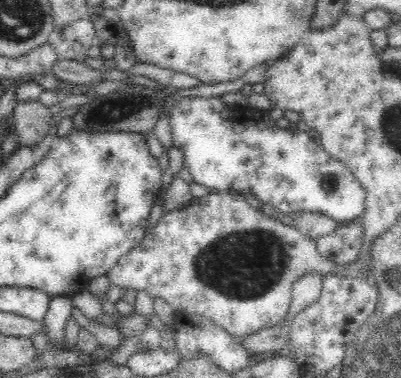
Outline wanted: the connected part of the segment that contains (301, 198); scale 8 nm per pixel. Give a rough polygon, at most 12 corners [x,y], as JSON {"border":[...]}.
{"border":[[184,98],[173,147],[209,193],[358,220],[366,197],[315,129]]}

